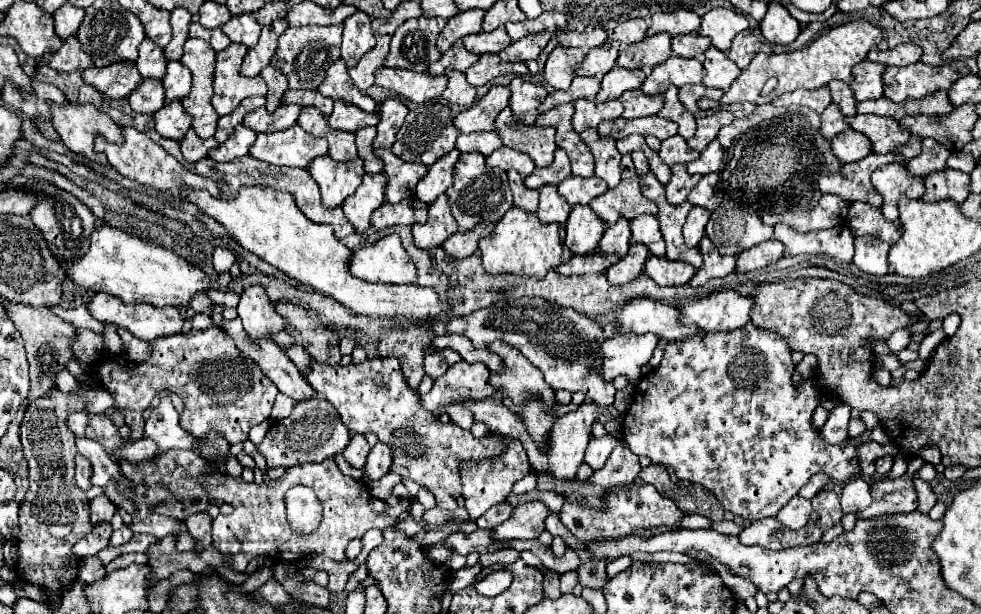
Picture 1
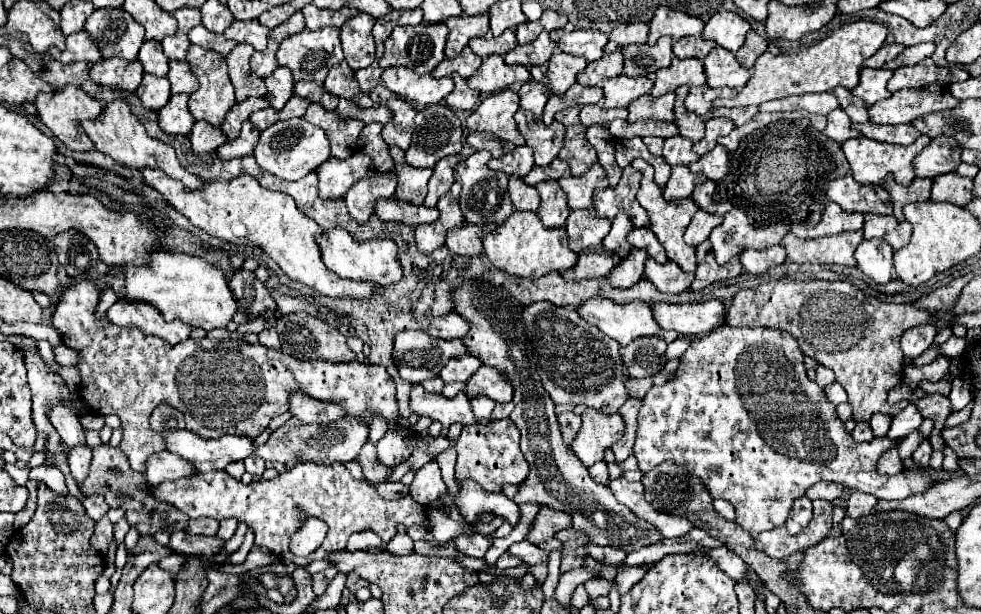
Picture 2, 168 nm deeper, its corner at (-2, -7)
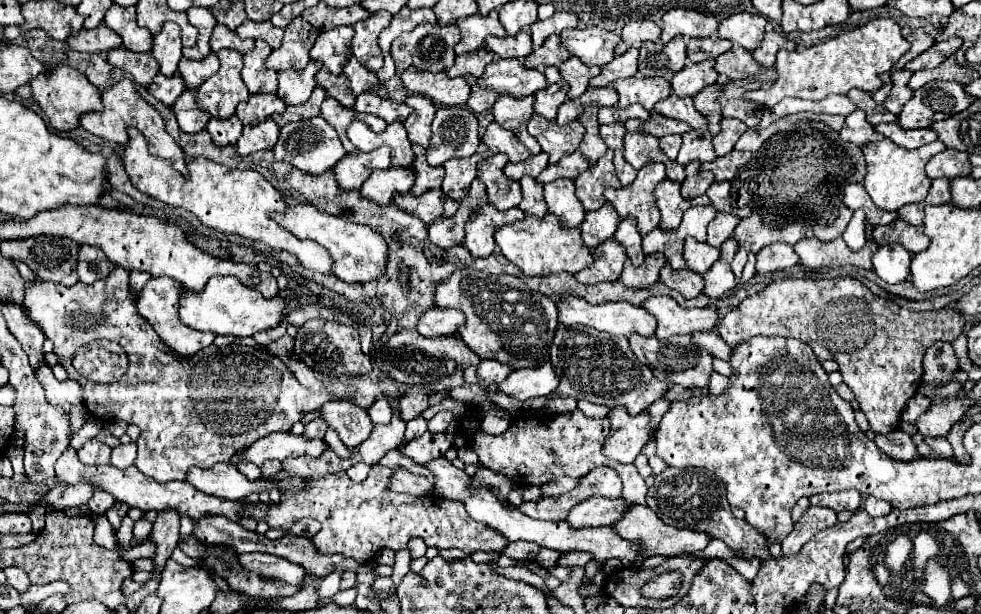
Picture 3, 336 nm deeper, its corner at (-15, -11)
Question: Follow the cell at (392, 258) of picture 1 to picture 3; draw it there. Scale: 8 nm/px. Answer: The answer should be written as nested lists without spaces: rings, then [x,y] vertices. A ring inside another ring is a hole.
[[[285,199],[285,201],[287,201],[289,209],[285,213],[273,215],[273,219],[279,221],[279,225],[283,225],[287,231],[297,235],[299,239],[311,239],[311,241],[323,245],[329,251],[329,255],[333,257],[333,273],[339,279],[343,279],[347,283],[369,283],[383,275],[383,271],[387,267],[389,247],[379,233],[371,231],[371,227],[367,227],[367,225],[357,225],[357,223],[339,219],[335,215],[323,213],[323,211],[315,209],[313,205],[303,205],[293,199]]]

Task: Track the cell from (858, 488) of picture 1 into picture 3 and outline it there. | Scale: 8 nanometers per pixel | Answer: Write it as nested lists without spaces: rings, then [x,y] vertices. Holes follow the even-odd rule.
[[[867,497],[865,503],[863,503],[863,509],[871,515],[871,517],[883,517],[891,511],[891,505],[887,501],[881,501],[881,499],[871,499]]]

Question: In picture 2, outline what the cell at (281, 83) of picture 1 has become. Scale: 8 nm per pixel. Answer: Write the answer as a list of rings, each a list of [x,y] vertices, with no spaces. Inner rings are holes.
[[[276,67],[276,71],[272,75],[268,75],[266,79],[266,99],[272,105],[272,109],[282,109],[288,99],[294,95],[294,79],[288,67]]]

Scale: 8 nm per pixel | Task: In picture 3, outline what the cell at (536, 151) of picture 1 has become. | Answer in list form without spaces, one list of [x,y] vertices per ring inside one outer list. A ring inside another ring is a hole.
[[[533,115],[529,119],[527,131],[529,131],[529,135],[533,135],[539,141],[541,149],[549,155],[549,163],[557,163],[561,157],[571,155],[579,147],[583,133],[585,133],[585,129],[579,121],[571,121],[563,127],[559,127],[557,123],[547,121],[539,115]]]

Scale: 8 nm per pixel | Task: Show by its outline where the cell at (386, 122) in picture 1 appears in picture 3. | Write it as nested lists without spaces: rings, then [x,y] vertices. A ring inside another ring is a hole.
[[[413,95],[405,99],[405,105],[409,105],[413,109],[413,113],[407,117],[407,121],[403,121],[409,141],[417,143],[421,147],[429,145],[431,139],[431,121],[435,115],[435,107],[429,99],[421,97],[421,95]]]

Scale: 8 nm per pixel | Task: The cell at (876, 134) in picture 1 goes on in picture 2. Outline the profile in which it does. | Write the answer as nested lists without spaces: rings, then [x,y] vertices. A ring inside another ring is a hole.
[[[866,121],[866,123],[852,123],[852,127],[858,129],[864,137],[898,143],[898,145],[910,145],[920,137],[920,133],[914,129],[912,123],[908,123],[908,125],[874,125],[874,123]]]

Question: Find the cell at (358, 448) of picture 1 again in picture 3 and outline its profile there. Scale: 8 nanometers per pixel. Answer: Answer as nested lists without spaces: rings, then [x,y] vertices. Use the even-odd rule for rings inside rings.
[[[399,467],[399,469],[393,469],[391,473],[391,491],[397,491],[397,493],[411,493],[411,495],[427,495],[433,491],[433,485],[421,477],[421,475],[415,475],[411,471],[407,471],[405,467]]]

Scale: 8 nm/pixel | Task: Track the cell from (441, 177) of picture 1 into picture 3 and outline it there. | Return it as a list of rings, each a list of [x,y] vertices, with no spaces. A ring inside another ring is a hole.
[[[473,155],[473,157],[467,157],[467,159],[451,159],[447,163],[443,163],[443,169],[445,169],[445,179],[443,179],[443,193],[453,199],[453,201],[461,201],[467,191],[469,191],[469,185],[471,181],[475,179],[475,169],[477,169],[477,163],[481,161],[483,157],[481,155]]]

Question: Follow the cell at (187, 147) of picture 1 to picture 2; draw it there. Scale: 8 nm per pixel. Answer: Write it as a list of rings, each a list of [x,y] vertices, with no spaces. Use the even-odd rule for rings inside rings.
[[[196,121],[190,133],[192,141],[192,151],[196,155],[204,155],[210,151],[216,151],[222,143],[226,143],[226,135],[222,133],[220,127],[210,127],[206,121]]]

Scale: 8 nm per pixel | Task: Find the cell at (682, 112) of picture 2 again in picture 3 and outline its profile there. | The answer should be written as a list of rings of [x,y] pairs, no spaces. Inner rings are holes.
[[[721,81],[711,85],[711,87],[705,87],[701,93],[697,93],[693,97],[695,101],[695,109],[707,119],[707,129],[709,133],[715,137],[721,127],[719,127],[719,121],[721,121],[721,107],[717,105],[717,95],[719,95],[719,87],[721,87]]]

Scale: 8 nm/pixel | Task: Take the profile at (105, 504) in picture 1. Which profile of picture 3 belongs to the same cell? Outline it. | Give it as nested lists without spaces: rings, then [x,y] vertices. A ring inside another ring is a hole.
[[[95,491],[95,495],[91,497],[91,501],[87,503],[87,507],[89,507],[89,511],[93,511],[93,513],[105,513],[105,511],[109,511],[113,505],[115,505],[115,497],[113,495],[107,495],[105,491]]]

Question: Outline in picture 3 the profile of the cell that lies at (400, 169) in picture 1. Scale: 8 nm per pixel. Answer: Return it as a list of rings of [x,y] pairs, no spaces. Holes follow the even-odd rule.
[[[413,145],[415,161],[413,161],[413,171],[415,171],[415,185],[411,189],[413,195],[423,195],[431,189],[441,189],[443,183],[443,167],[431,167],[425,159],[425,149],[419,145]]]

